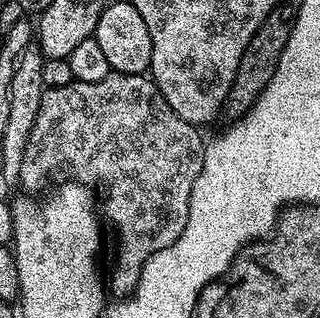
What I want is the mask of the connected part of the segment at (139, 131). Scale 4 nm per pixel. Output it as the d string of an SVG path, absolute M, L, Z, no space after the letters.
M112 73L105 77L105 81L93 81L92 83L72 82L64 87L48 87L41 97L41 109L37 109L37 121L33 121L33 133L29 133L29 145L25 145L25 157L21 161L19 183L29 190L26 192L35 193L31 191L41 190L58 171L68 171L77 182L88 183L91 187L99 187L99 195L103 198L104 212L102 211L102 214L105 219L105 214L107 214L108 221L115 226L115 239L119 242L119 248L115 251L115 268L111 271L111 287L109 283L109 291L110 294L112 291L115 297L127 297L139 284L141 269L145 265L145 261L149 261L149 257L153 257L153 253L173 245L173 241L177 241L177 237L181 237L181 229L185 229L189 217L189 201L193 193L193 181L197 181L203 164L205 139L199 136L199 131L200 128L196 124L181 121L181 117L177 117L177 113L173 113L173 109L169 109L169 101L165 101L165 97L157 89L155 80L147 75Z

